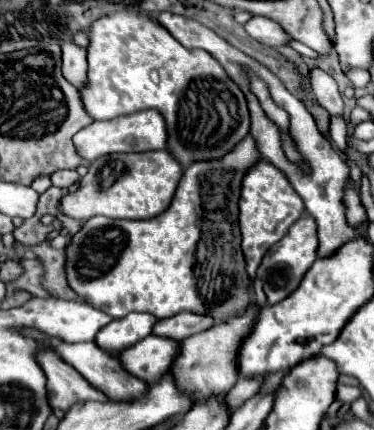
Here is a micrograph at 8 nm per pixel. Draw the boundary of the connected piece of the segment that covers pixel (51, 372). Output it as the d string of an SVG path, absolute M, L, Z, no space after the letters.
M39 349L35 359L47 377L47 399L51 409L66 412L77 401L103 401L103 393L57 357L57 353Z

